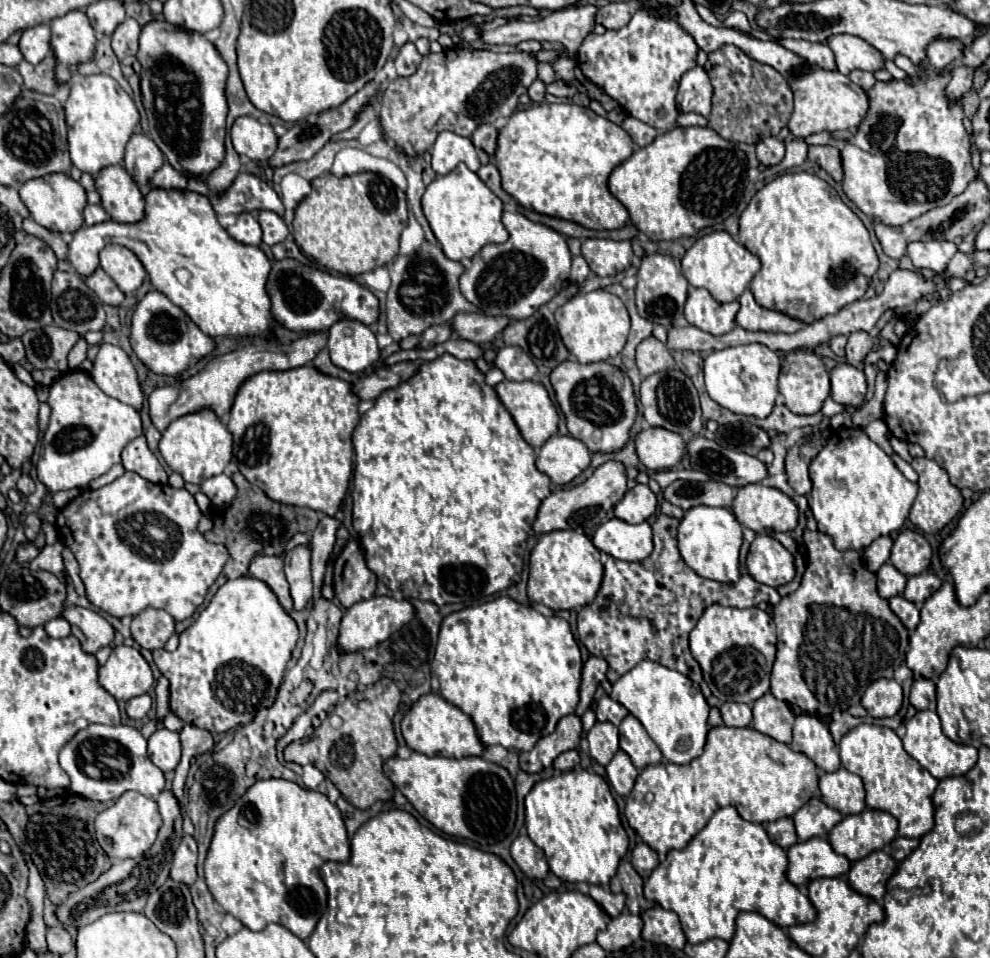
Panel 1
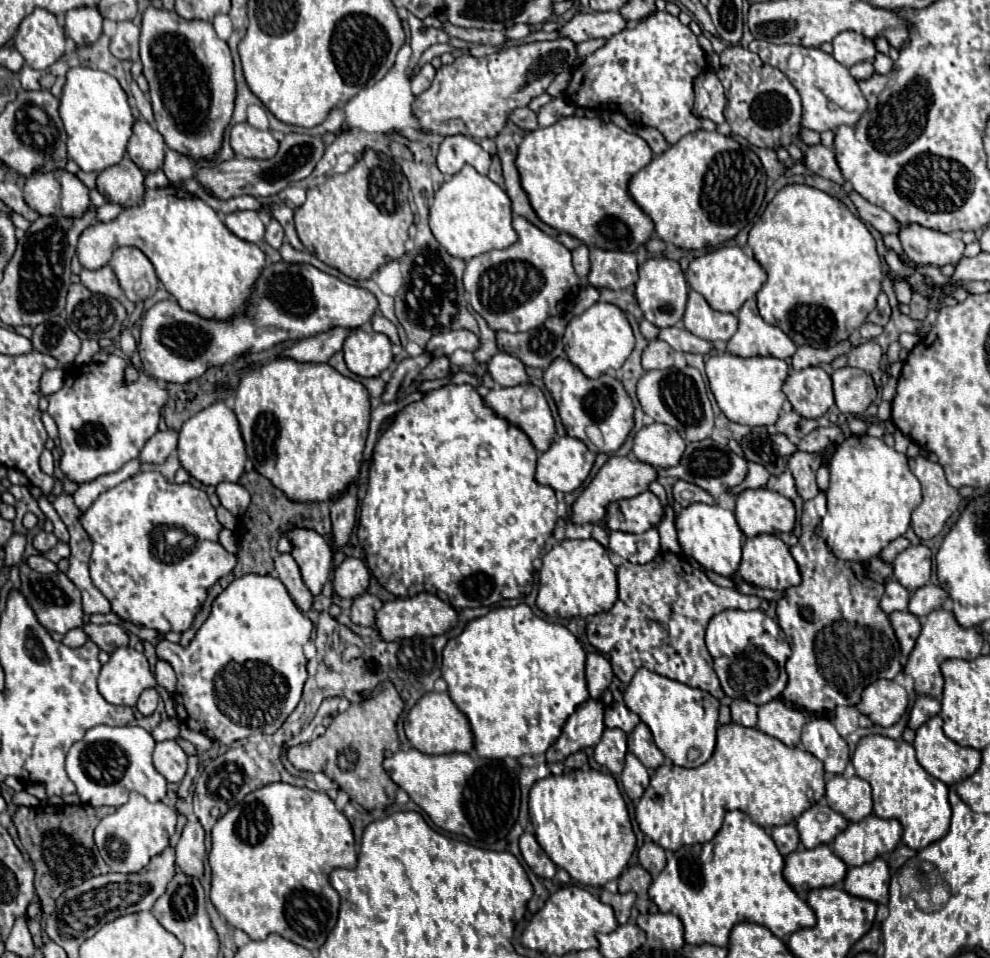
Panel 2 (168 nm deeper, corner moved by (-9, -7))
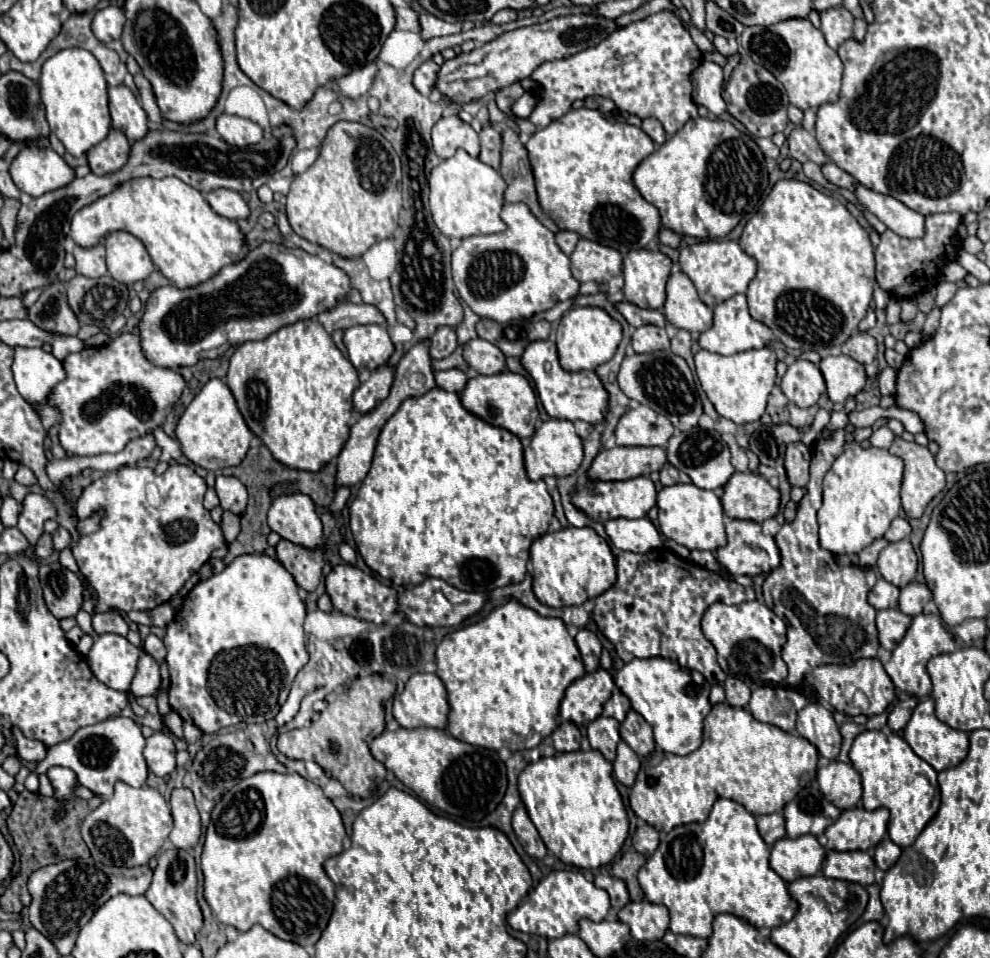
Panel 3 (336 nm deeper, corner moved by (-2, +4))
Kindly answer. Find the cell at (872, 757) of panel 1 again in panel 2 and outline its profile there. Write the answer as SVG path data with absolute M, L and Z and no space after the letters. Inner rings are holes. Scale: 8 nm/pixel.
M882 735L862 737L852 765L856 775L870 783L874 799L874 815L882 819L898 819L904 827L902 843L914 851L942 839L950 827L952 807L948 803L948 785L928 775L916 761L914 747L904 739L888 739Z

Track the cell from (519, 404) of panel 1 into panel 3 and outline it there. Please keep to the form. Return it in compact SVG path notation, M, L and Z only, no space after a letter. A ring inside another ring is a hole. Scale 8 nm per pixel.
M501 372L501 374L493 374L493 376L471 378L467 382L467 388L461 392L461 402L475 416L483 418L485 422L489 422L493 426L507 428L509 432L513 432L521 440L527 440L533 436L535 422L539 420L537 396L535 396L529 380L525 376L513 374L513 372Z

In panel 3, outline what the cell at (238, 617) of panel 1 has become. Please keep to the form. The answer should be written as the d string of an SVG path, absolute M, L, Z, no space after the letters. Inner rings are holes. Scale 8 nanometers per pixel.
M243 554L243 556L237 556L223 572L211 576L205 582L199 582L185 596L179 612L175 614L175 620L165 628L163 642L167 646L167 666L169 666L169 674L171 674L171 684L169 684L169 704L171 704L171 708L183 720L191 720L203 734L215 734L221 728L245 722L245 710L247 710L247 724L261 724L261 722L267 722L267 720L275 718L279 708L285 704L285 700L289 696L293 678L297 676L297 672L309 660L307 650L305 650L305 642L303 642L303 620L305 620L305 604L299 598L299 588L297 588L293 576L281 566L279 560L275 560L275 558L267 556L267 554Z

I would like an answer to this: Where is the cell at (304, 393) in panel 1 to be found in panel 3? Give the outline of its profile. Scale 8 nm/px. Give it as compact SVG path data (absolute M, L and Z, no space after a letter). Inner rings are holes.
M299 320L265 340L243 342L229 360L227 386L235 392L237 406L251 432L287 468L319 472L343 450L353 416L351 396L359 378L319 322Z

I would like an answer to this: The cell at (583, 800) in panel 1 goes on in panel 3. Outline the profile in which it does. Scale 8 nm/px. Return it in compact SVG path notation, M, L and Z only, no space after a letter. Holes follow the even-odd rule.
M577 750L567 754L555 754L553 758L541 758L537 762L527 764L527 768L519 774L519 794L547 850L569 866L591 868L591 870L607 866L617 856L617 852L621 850L627 838L629 820L627 820L621 794L613 780L613 766L597 750L589 750L589 752Z

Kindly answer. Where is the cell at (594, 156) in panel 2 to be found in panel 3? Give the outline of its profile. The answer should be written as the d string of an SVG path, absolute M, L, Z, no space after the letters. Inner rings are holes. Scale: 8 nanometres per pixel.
M579 108L569 110L545 128L537 128L535 134L527 140L525 148L535 178L539 204L543 212L559 224L561 230L577 232L581 238L595 240L603 246L619 250L621 254L647 248L647 244L657 238L657 230L661 226L659 210L637 192L631 178L637 164L655 150L653 140L641 128L605 118L597 110Z

